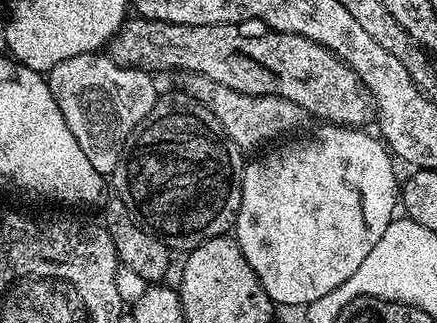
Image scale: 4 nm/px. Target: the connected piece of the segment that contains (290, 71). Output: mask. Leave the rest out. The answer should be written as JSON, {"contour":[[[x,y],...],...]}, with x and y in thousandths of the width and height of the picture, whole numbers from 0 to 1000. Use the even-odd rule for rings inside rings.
{"contour":[[[291,56],[277,93],[252,127],[252,183],[277,207],[314,207],[336,226],[352,220],[437,220],[483,245],[499,269],[547,282],[554,294],[618,297],[650,307],[657,322],[693,331],[709,356],[737,368],[739,384],[769,393],[826,396],[851,368],[851,310],[838,266],[805,211],[769,180],[748,146],[735,146],[705,115],[670,108],[657,96],[602,93],[602,108],[561,108],[551,80],[533,71],[494,77],[394,77],[362,59]]]}

